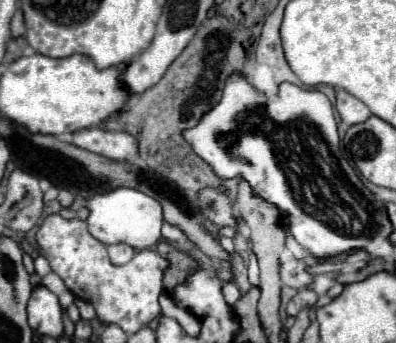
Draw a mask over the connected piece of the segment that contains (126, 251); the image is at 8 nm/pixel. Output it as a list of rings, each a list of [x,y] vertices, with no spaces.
[[[116,243],[116,245],[110,245],[108,247],[108,255],[110,255],[110,261],[114,265],[124,265],[128,263],[132,257],[134,257],[134,247],[126,245],[126,243]]]

